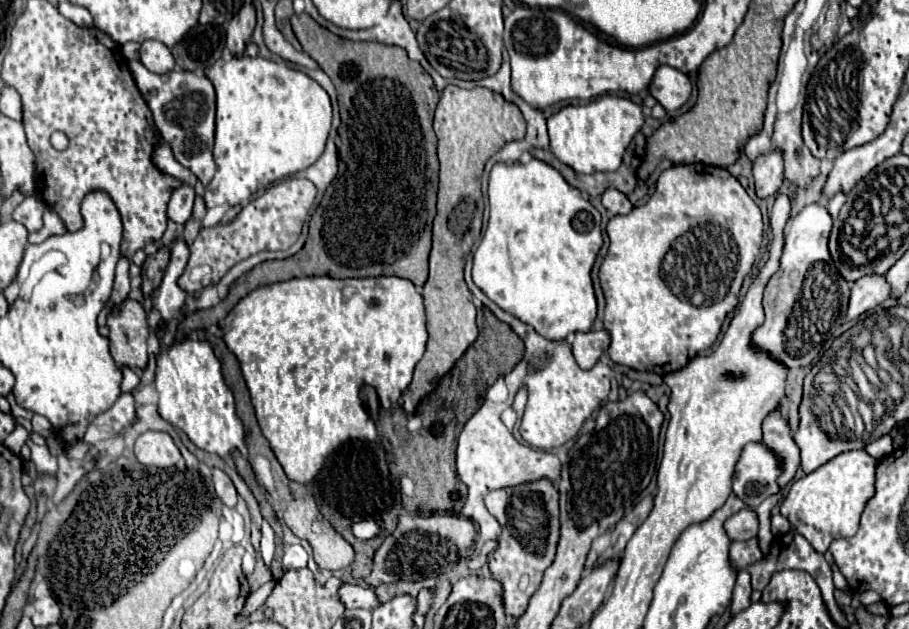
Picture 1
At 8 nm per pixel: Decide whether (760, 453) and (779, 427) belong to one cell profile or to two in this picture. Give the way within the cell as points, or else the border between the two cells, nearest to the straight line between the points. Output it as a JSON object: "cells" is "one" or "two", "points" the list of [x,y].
{"cells":"two","points":[[763,441],[772,451],[780,455],[782,461],[784,461],[784,471],[778,477],[778,483],[782,492]]}

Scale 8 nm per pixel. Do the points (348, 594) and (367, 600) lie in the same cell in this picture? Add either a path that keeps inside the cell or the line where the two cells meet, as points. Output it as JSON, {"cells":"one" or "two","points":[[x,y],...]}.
{"cells":"one","points":[[350,594]]}

